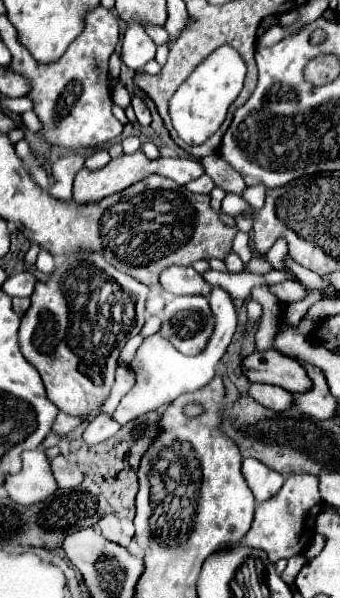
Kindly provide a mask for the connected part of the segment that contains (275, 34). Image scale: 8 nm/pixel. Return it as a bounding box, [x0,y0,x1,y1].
[258,24,286,48]

